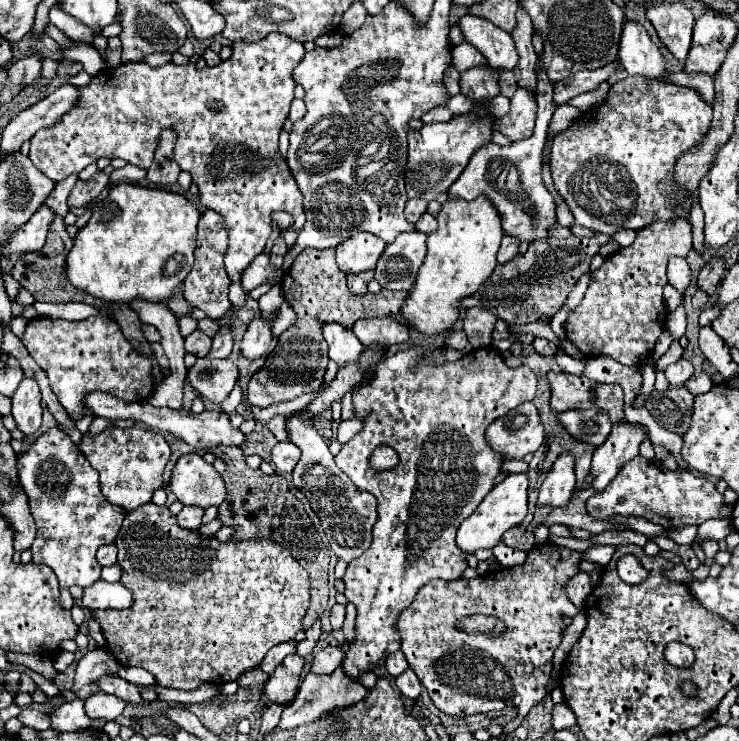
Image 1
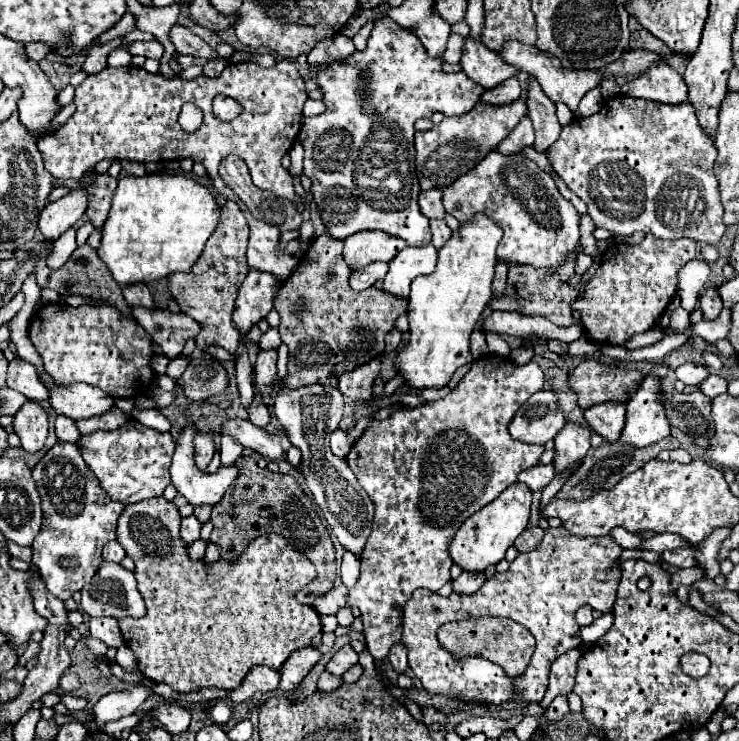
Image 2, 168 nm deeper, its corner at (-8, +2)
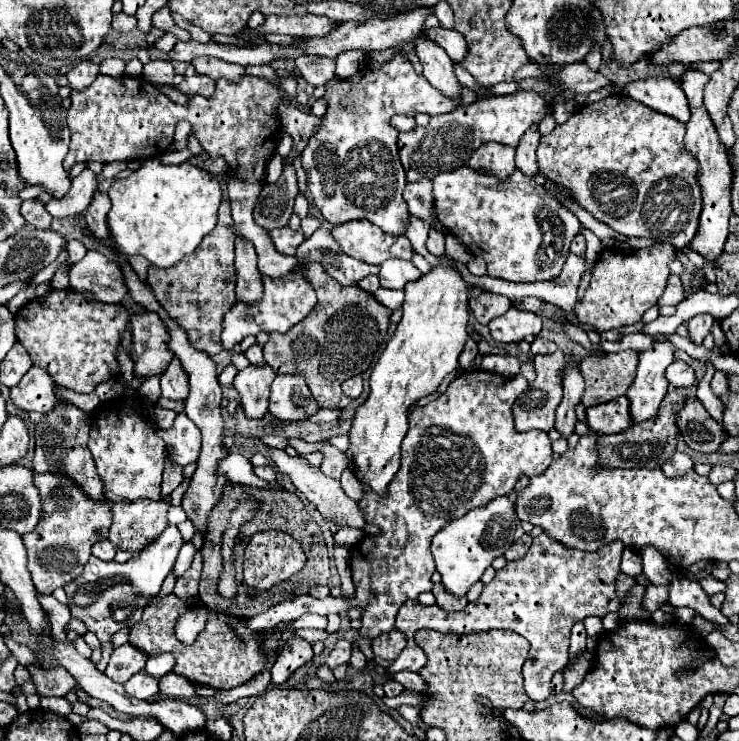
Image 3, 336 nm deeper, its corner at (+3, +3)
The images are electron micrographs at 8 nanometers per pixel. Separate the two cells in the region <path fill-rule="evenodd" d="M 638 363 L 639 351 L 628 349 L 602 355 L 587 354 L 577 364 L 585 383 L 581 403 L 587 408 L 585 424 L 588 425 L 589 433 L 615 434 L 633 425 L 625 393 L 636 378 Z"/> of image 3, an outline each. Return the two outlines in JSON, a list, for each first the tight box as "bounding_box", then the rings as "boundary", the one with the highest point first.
[{"bounding_box":[577,351,639,407],"boundary":[[[639,351],[587,354],[577,364],[585,389],[581,397],[584,407],[592,407],[625,396],[637,375]]]},{"bounding_box":[585,396,633,434],"boundary":[[[621,396],[613,401],[587,407],[585,424],[588,425],[589,433],[593,434],[615,434],[628,429],[633,425],[629,416],[628,398]]]}]

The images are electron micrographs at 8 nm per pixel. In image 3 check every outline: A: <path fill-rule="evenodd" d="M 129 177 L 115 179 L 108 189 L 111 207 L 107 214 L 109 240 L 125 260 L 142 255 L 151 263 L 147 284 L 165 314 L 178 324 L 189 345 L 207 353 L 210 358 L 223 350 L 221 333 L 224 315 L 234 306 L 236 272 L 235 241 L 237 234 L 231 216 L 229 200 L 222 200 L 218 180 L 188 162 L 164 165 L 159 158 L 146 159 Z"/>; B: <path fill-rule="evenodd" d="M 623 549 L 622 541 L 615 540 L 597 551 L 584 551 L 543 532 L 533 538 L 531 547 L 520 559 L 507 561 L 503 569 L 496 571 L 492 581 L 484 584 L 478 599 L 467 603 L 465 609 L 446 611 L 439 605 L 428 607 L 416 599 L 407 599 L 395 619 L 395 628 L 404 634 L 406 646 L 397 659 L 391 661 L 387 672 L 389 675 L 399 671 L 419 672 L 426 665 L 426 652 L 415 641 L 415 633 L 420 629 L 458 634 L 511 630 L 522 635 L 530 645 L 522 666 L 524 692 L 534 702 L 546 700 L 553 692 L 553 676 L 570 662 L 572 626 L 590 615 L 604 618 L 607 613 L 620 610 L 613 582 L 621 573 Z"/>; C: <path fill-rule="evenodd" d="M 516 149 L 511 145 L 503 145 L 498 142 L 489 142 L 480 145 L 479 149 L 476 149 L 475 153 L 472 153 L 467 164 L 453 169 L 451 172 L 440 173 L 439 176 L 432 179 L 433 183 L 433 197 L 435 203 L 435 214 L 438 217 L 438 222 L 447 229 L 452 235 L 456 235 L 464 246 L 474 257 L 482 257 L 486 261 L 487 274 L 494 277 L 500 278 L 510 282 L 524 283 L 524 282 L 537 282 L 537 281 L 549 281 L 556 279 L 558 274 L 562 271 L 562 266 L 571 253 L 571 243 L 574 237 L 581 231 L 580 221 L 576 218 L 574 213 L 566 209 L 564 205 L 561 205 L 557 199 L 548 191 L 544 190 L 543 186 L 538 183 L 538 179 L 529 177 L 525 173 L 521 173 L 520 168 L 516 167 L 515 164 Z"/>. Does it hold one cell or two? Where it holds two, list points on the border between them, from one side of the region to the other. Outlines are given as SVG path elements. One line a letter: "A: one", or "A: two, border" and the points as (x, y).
A: two, border (222, 200), (218, 205), (216, 224), (191, 252), (171, 266), (157, 267), (151, 264)
B: one
C: two, border (466, 164), (474, 168), (482, 168), (500, 177), (517, 168)

